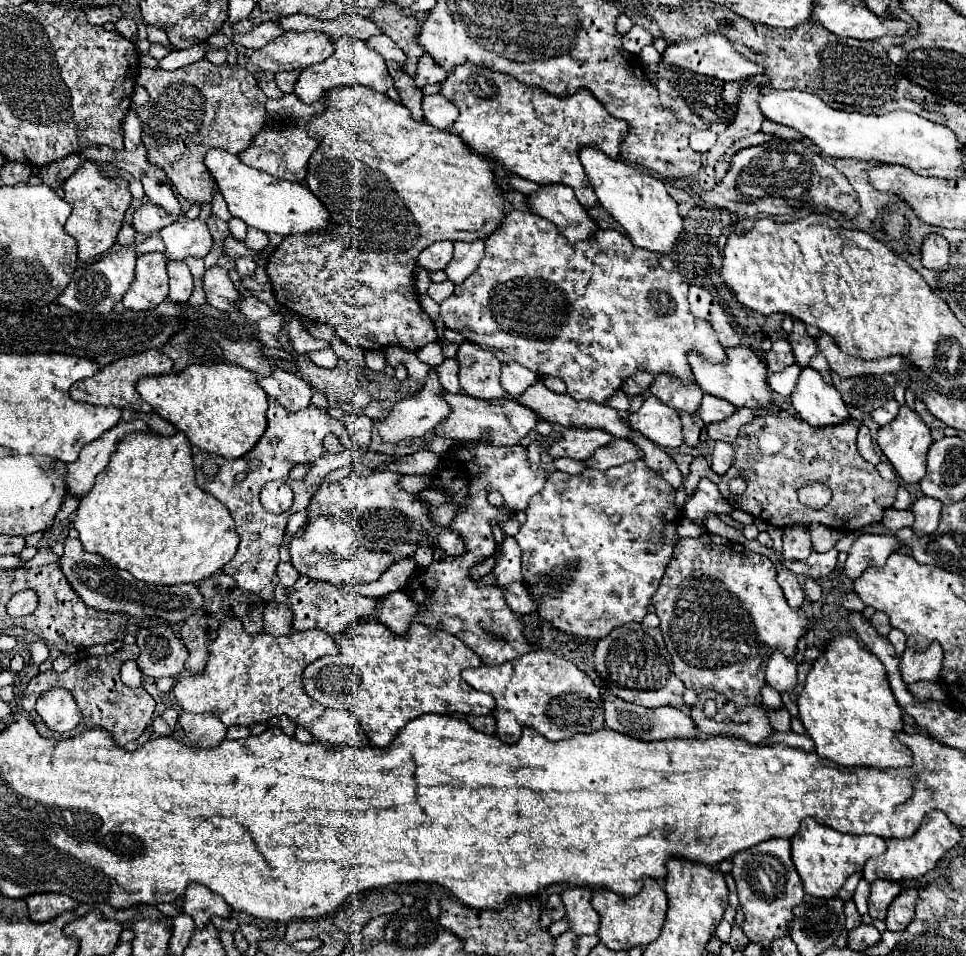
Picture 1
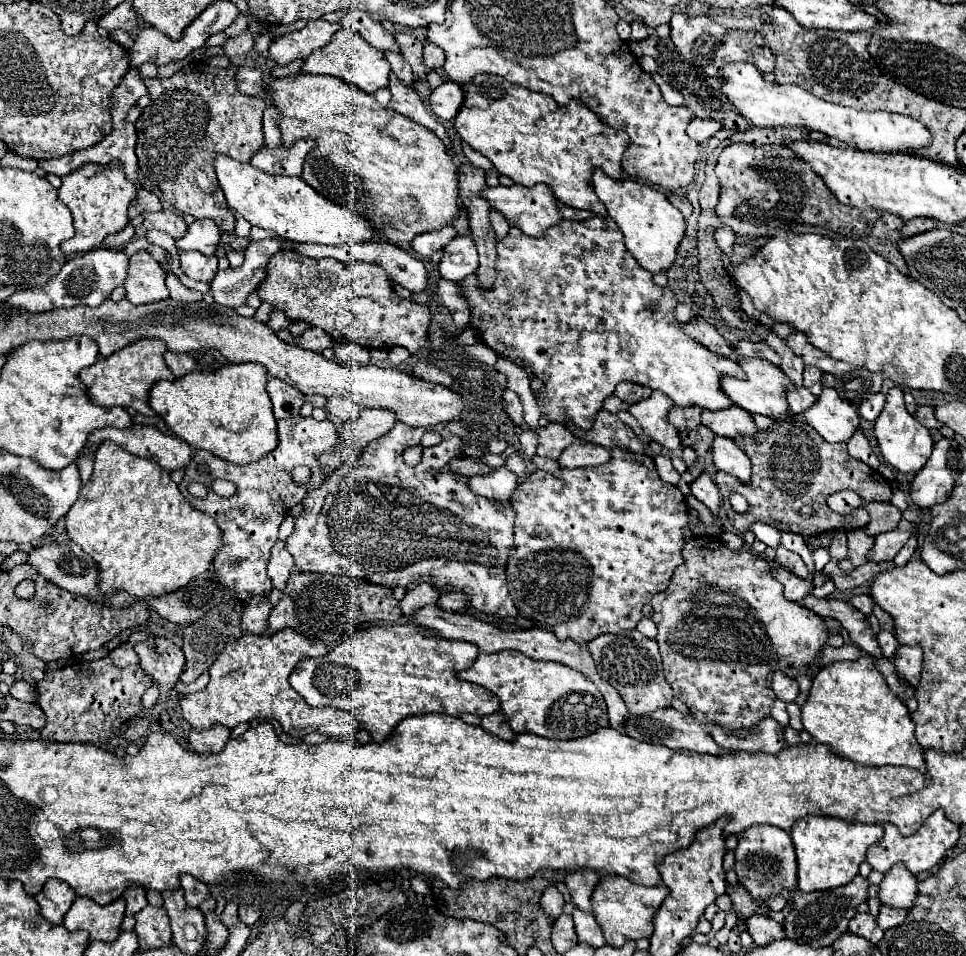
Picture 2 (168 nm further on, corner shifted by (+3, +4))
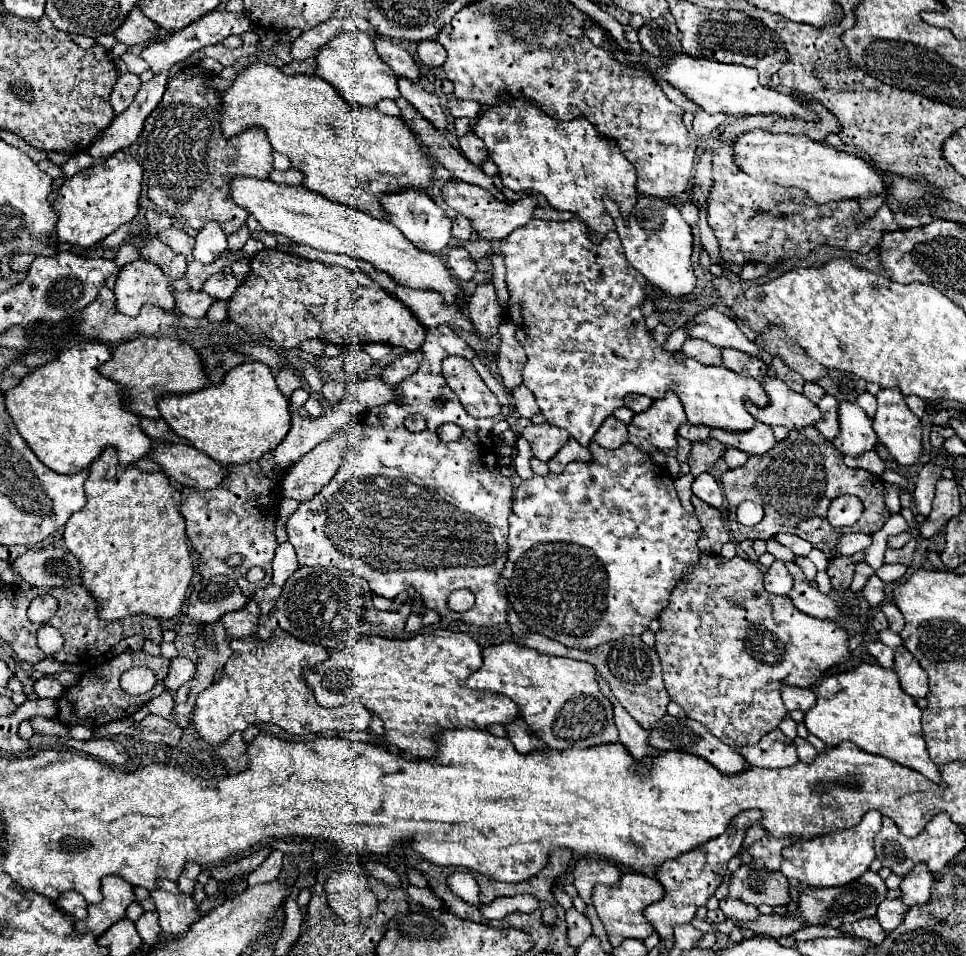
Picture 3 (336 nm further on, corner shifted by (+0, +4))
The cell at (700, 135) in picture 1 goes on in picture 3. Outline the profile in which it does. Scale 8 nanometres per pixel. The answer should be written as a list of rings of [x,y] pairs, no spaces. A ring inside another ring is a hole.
[[[698,110],[694,116],[694,122],[692,122],[692,128],[698,136],[706,136],[706,134],[710,134],[720,125],[723,125],[726,118],[727,116],[722,113],[708,114],[704,110]]]

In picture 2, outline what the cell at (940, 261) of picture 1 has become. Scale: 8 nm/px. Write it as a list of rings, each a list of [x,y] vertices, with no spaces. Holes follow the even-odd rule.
[[[919,218],[919,220],[905,222],[903,228],[901,228],[901,236],[903,236],[903,238],[909,238],[909,236],[915,236],[915,234],[921,234],[921,232],[927,232],[927,230],[933,230],[933,228],[937,228],[935,220]],[[907,232],[909,232],[909,234],[907,234]]]

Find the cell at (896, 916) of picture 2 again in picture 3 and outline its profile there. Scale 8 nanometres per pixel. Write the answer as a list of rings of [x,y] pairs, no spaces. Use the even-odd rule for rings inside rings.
[[[896,898],[896,900],[884,900],[884,902],[878,906],[876,918],[878,918],[880,926],[882,926],[886,932],[892,932],[892,930],[904,920],[906,912],[908,912],[908,906],[904,906],[900,898]]]

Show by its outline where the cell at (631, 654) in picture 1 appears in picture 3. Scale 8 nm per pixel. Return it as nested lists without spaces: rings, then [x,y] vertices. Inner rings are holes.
[[[530,634],[530,636],[522,636],[522,640],[514,640],[520,646],[526,648],[534,648],[538,652],[544,654],[552,654],[552,656],[566,656],[566,658],[574,658],[574,660],[582,660],[582,662],[590,662],[602,676],[604,680],[610,684],[612,694],[618,698],[618,702],[626,708],[626,712],[644,728],[650,730],[664,714],[666,714],[666,706],[670,702],[670,696],[664,688],[664,680],[662,680],[662,670],[660,670],[660,660],[658,654],[652,646],[644,644],[640,636],[622,636],[610,644],[600,644],[592,650],[576,650],[576,648],[566,648],[554,640],[546,640],[546,636],[540,634]]]

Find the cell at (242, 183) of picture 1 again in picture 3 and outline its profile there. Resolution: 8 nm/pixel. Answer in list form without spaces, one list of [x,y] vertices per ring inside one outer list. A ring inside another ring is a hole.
[[[234,176],[230,180],[230,196],[236,204],[246,208],[266,232],[282,234],[296,244],[306,244],[326,252],[348,254],[352,258],[366,260],[374,264],[378,270],[388,272],[398,284],[410,288],[430,288],[442,294],[448,302],[458,302],[460,288],[446,270],[444,262],[430,252],[420,252],[398,232],[398,228],[390,222],[376,220],[364,212],[358,212],[346,204],[332,202],[306,186],[288,186],[276,184],[272,180],[260,180],[252,176]]]

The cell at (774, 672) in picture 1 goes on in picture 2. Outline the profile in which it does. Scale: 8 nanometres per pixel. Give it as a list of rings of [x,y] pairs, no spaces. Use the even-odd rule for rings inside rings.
[[[781,672],[773,674],[773,686],[771,688],[773,688],[775,696],[783,702],[793,702],[799,696],[799,682],[793,678],[787,678]]]

